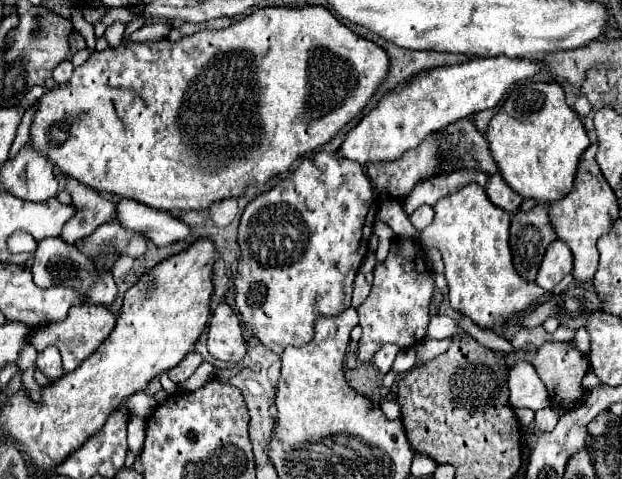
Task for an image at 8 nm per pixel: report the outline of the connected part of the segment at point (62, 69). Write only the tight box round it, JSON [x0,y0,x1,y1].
[52,60,74,84]

